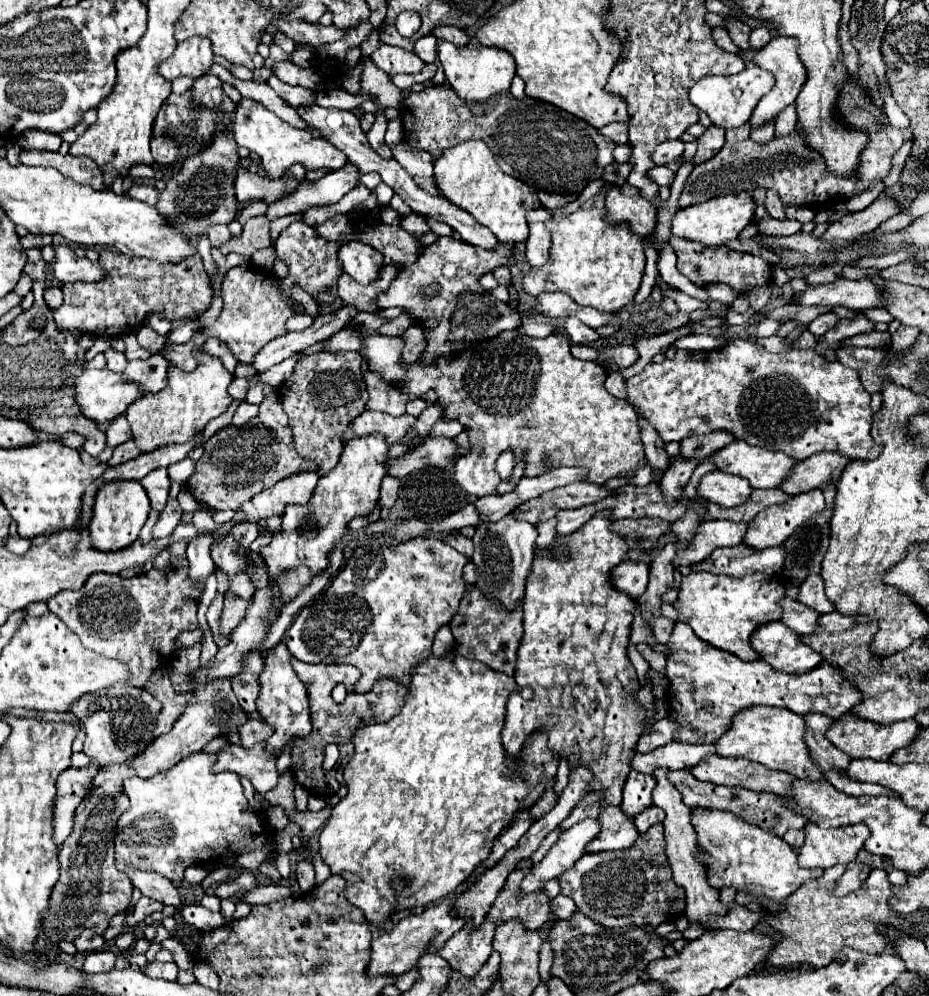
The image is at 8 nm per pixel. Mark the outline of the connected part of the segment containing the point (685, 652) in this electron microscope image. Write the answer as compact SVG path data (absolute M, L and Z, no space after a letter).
M675 622L667 648L665 676L669 680L669 702L677 712L677 742L713 744L725 734L733 714L749 706L779 706L801 716L817 712L837 720L861 702L861 692L827 662L821 662L807 674L775 672L763 660L743 662L737 656L703 642L683 622Z

